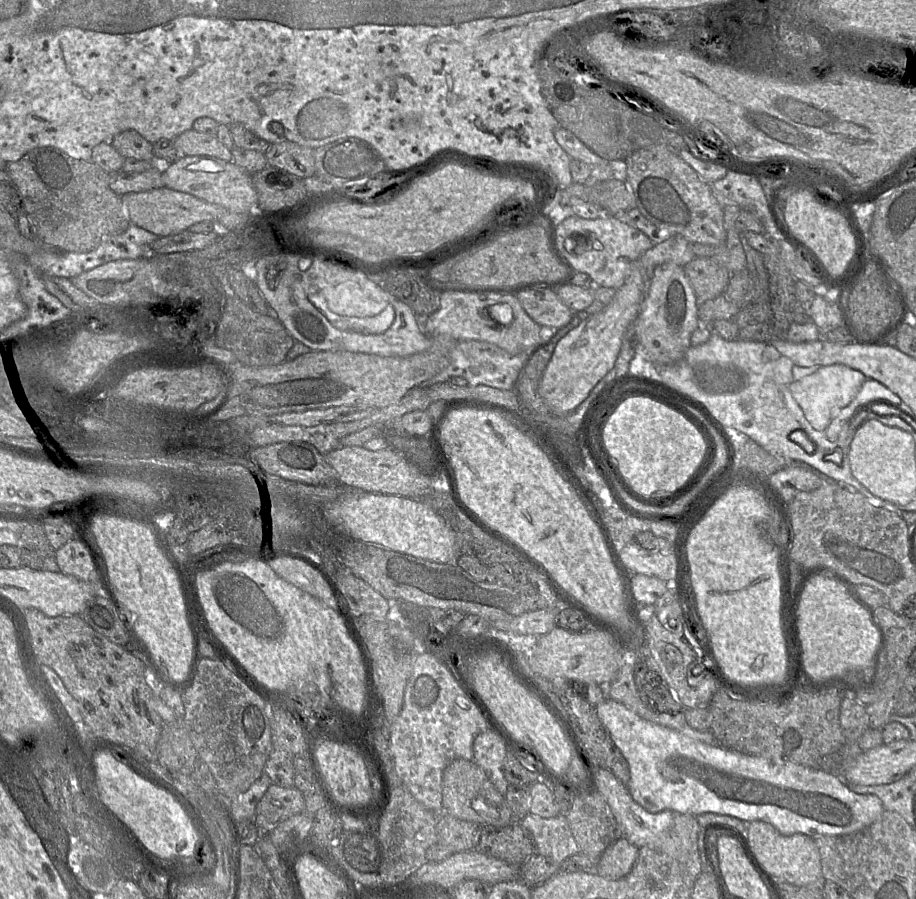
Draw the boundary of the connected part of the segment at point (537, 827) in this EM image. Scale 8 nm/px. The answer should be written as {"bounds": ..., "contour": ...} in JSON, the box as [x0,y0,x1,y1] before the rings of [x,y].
{"bounds":[520,813,579,864],"contour":[[[528,813],[520,824],[532,834],[535,853],[551,858],[558,864],[579,852],[565,814],[541,818]]]}

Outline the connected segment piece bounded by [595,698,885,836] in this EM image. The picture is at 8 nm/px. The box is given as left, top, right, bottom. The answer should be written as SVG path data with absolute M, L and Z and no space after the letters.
M611 698L595 709L628 764L630 779L626 787L630 795L650 813L664 810L693 816L715 813L744 822L764 821L786 836L796 833L837 836L869 827L885 810L877 796L853 792L832 770L774 762L721 745L708 745L647 721Z

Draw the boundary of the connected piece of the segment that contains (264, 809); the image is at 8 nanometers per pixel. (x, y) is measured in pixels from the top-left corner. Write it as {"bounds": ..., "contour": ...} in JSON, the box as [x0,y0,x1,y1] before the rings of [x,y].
{"bounds":[254,784,305,834],"contour":[[[271,784],[255,810],[254,822],[262,834],[287,818],[305,812],[304,795],[293,787]]]}

